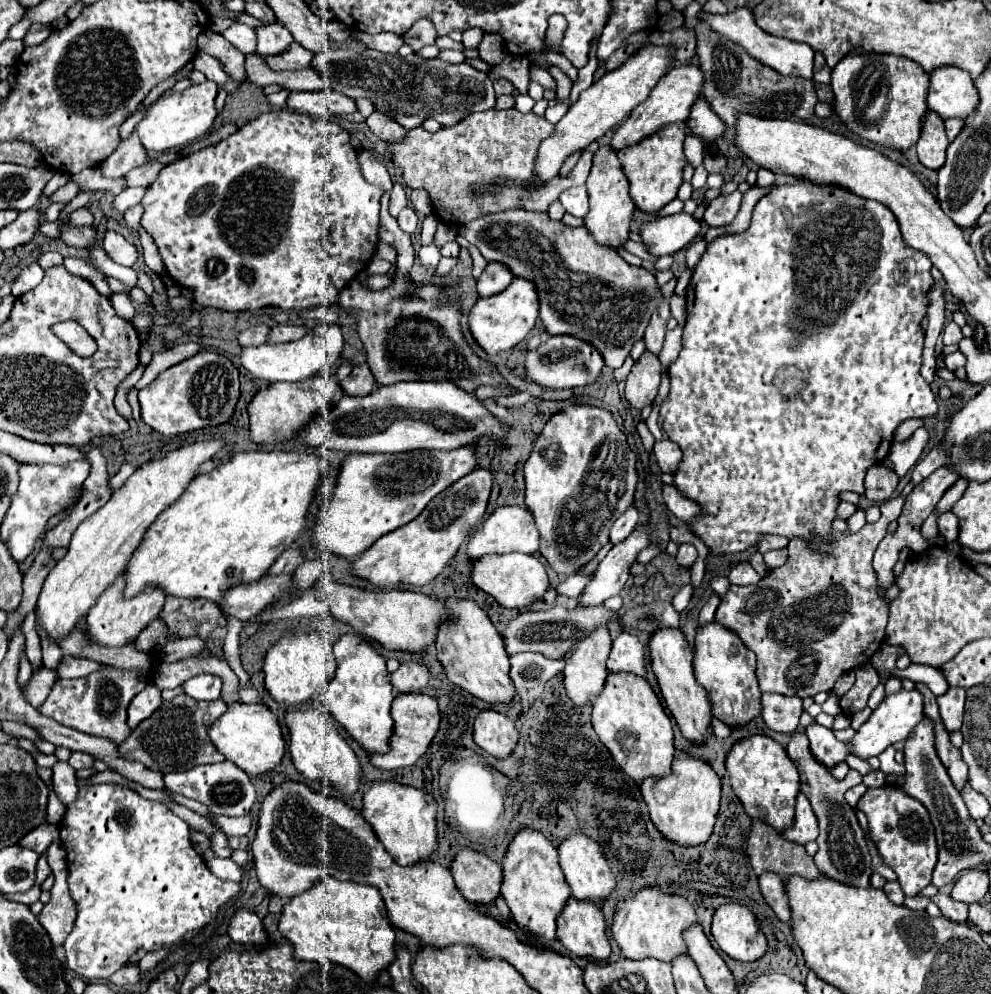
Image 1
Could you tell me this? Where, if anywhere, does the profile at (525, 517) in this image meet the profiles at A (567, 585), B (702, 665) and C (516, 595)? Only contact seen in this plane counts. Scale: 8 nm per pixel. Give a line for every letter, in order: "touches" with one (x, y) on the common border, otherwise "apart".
A: apart
B: apart
C: touches (504, 553)

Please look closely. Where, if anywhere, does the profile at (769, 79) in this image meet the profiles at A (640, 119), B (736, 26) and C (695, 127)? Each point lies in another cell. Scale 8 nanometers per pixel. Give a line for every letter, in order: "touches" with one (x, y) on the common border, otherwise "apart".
A: touches (703, 79)
B: touches (751, 54)
C: touches (714, 111)

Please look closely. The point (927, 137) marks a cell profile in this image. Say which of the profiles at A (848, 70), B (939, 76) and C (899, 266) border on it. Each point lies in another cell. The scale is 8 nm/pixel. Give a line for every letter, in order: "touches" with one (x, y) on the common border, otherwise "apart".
A: touches (920, 127)
B: touches (937, 114)
C: apart

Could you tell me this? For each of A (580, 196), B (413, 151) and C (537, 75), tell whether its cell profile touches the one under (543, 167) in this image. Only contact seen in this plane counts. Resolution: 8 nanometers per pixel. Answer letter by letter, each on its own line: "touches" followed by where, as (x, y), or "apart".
A: apart
B: touches (536, 151)
C: apart

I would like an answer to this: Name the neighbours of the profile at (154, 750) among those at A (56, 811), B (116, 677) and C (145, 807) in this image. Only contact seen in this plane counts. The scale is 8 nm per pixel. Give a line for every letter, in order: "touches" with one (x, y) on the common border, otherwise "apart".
A: apart
B: touches (126, 739)
C: apart

